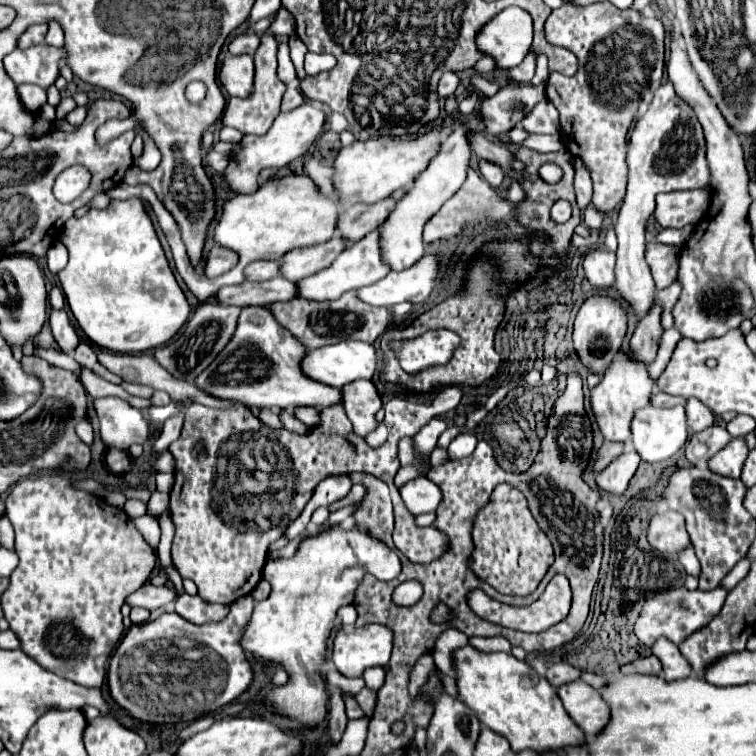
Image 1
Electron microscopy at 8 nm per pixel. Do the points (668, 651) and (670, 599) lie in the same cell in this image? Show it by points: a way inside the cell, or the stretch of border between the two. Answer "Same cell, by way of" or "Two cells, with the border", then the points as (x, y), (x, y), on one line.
Two cells, with the border (649, 649), (662, 636), (678, 645)

